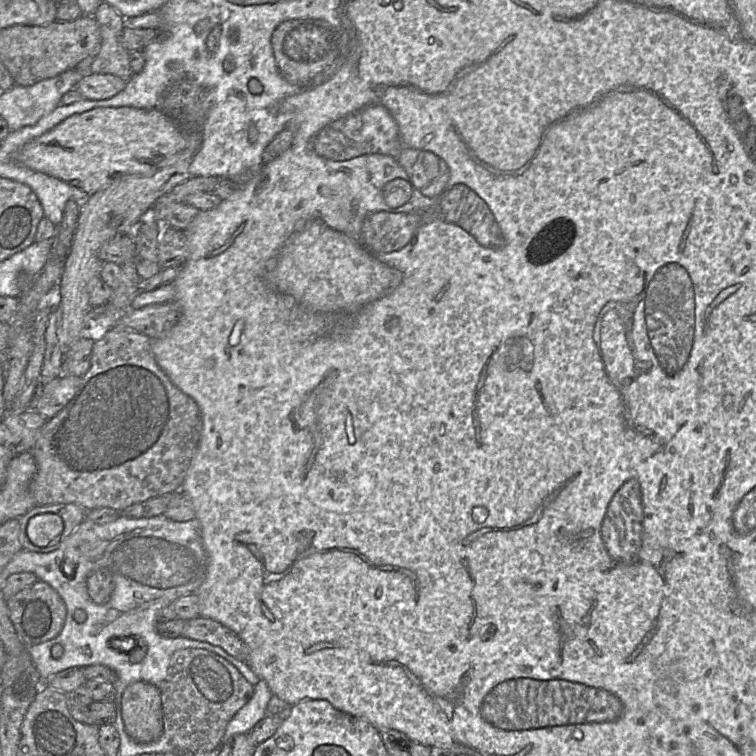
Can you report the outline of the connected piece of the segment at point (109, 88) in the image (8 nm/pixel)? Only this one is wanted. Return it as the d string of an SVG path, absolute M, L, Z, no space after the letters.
M92 73L83 77L75 89L89 100L103 100L118 94L126 86L124 80L113 74Z

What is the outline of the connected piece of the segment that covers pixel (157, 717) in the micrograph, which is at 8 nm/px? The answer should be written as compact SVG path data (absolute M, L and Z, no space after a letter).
M137 681L126 687L121 714L126 733L137 742L154 742L163 733L161 694L151 683Z

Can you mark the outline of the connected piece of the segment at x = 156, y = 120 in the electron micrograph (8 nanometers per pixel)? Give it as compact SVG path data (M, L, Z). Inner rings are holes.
M98 107L74 114L21 147L15 162L58 178L88 195L125 174L153 173L183 159L185 132L157 108Z

